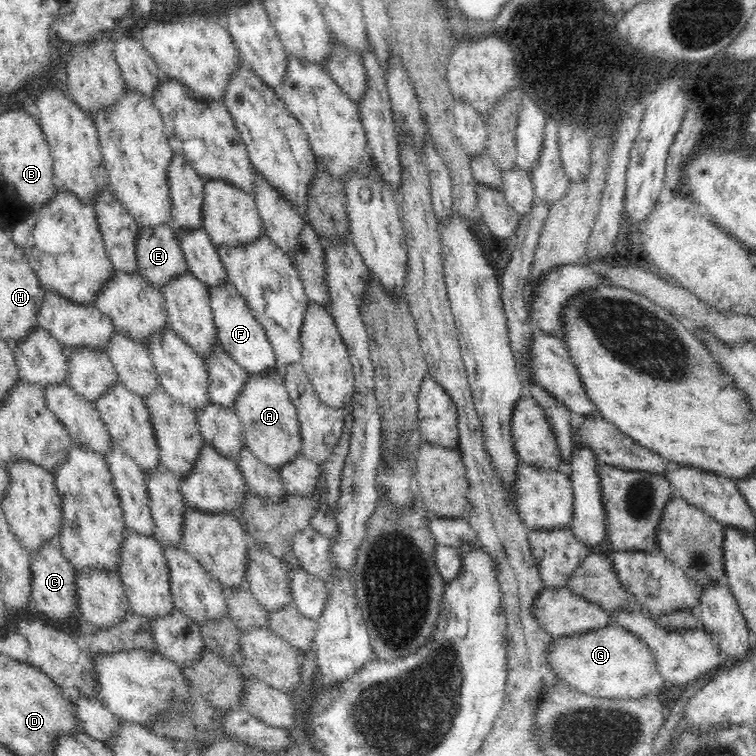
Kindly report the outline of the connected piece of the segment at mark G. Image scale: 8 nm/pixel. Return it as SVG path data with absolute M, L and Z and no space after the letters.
M612 624L574 636L555 638L548 652L548 665L564 687L611 699L655 696L664 686L658 663L650 647L626 627Z

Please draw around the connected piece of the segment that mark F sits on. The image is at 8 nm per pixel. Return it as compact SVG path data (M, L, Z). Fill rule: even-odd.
M229 281L209 289L210 303L214 312L214 321L217 329L218 343L222 349L249 374L266 374L266 372L281 371L277 364L274 348L262 324L254 317L252 310L242 299L242 296Z

